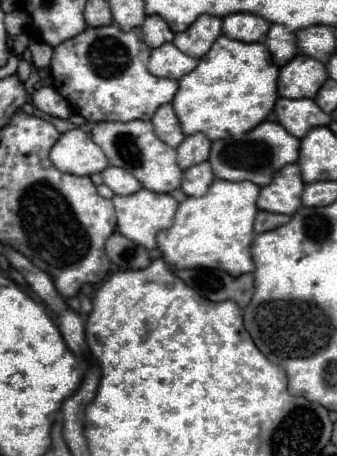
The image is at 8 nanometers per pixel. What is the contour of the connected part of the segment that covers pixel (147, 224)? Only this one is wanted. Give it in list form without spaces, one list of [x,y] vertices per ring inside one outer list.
[[[139,190],[131,196],[115,196],[113,198],[115,212],[117,212],[117,230],[123,236],[129,236],[135,244],[141,244],[143,248],[157,248],[155,236],[159,230],[165,230],[173,224],[173,214],[177,210],[177,200],[171,194],[155,194],[149,190]]]

